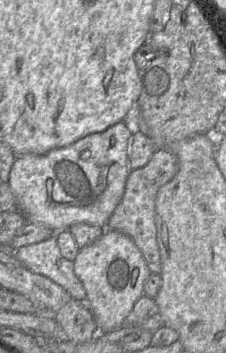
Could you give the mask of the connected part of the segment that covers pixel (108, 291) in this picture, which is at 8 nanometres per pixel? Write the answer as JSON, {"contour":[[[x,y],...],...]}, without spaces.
{"contour":[[[113,229],[92,244],[79,249],[73,261],[74,273],[81,281],[98,332],[107,333],[126,323],[135,302],[144,295],[144,284],[151,274],[146,261],[127,235]]]}

